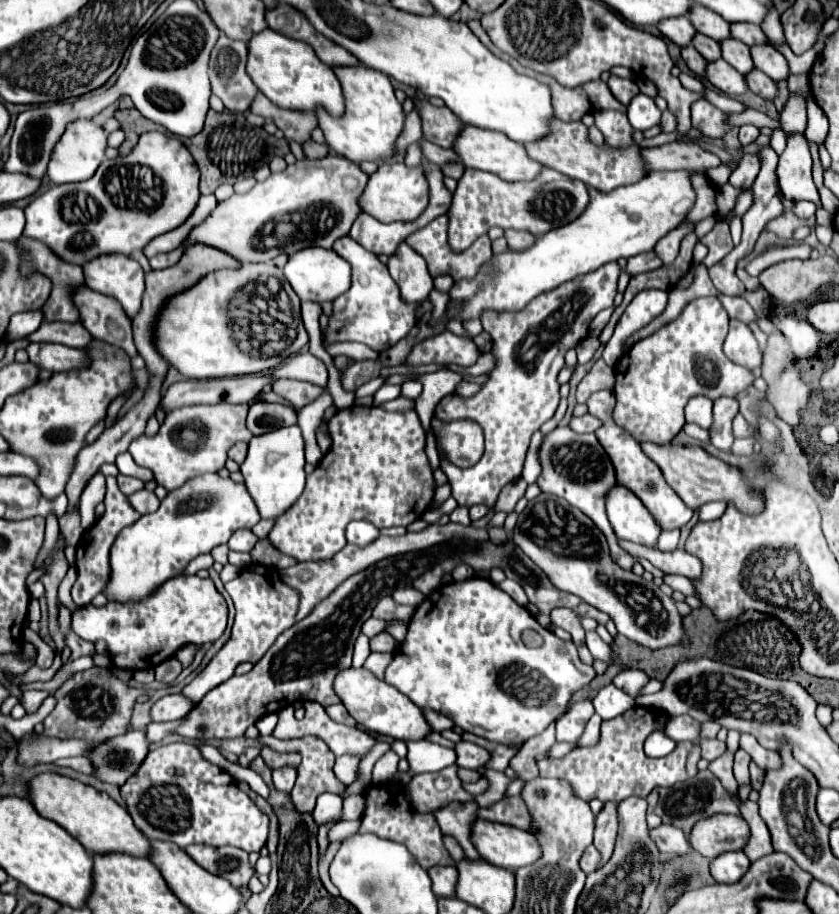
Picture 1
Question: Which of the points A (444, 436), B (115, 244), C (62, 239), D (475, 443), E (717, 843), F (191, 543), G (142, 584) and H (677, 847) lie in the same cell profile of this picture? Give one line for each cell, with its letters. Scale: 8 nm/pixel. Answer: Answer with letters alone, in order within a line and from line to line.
A D
B C
E
F G
H

